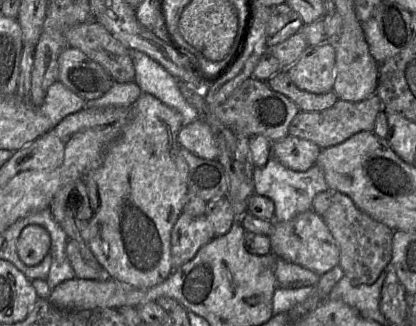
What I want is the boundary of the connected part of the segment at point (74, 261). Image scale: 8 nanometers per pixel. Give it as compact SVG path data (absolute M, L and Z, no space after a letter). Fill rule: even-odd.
M68 240L67 258L79 279L106 280L109 277L105 269L98 263L90 249L83 242Z

